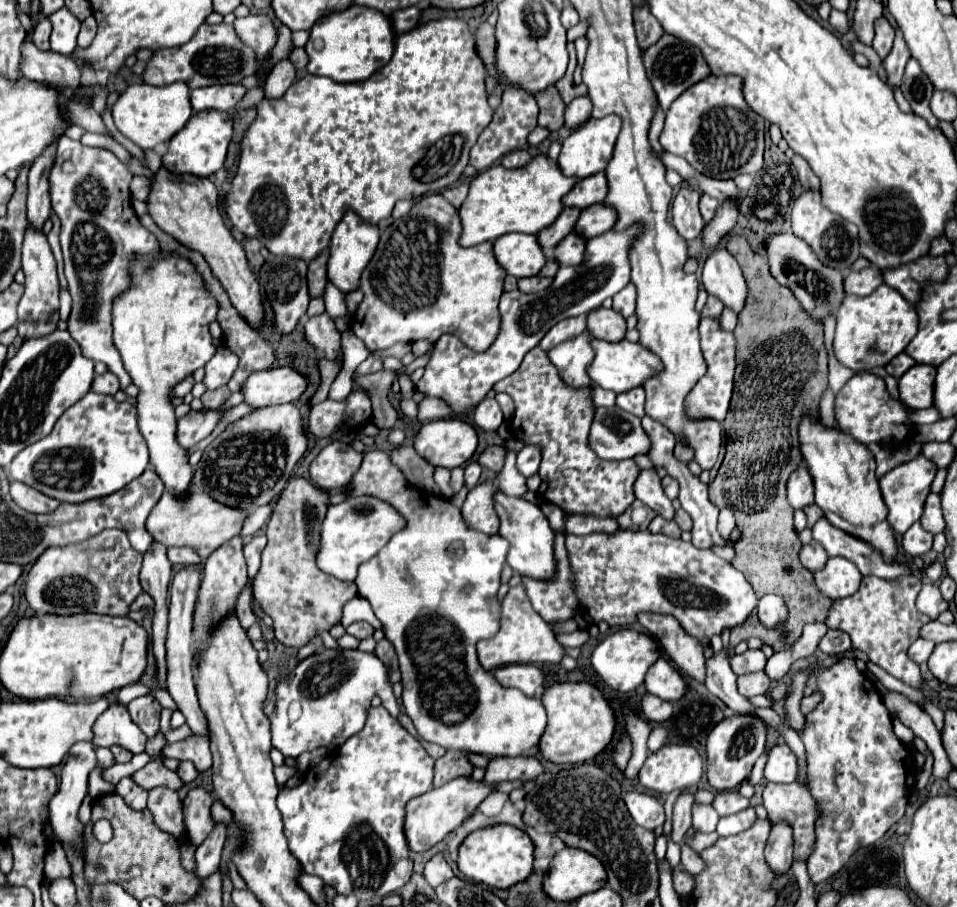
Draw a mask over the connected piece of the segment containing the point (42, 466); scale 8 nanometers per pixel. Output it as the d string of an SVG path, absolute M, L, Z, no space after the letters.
M88 392L84 398L80 398L60 420L56 422L56 428L36 444L24 448L24 452L18 452L8 466L8 476L16 482L24 482L36 490L40 490L46 496L52 496L60 502L84 502L92 498L108 496L120 488L124 488L128 482L138 478L148 468L148 448L144 444L144 438L138 430L136 420L136 408L128 402L116 402L112 396Z

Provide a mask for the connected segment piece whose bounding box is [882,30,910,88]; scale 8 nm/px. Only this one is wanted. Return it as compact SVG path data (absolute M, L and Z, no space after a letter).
M898 30L896 34L896 40L894 40L894 46L892 46L892 52L882 60L882 66L886 70L886 80L892 88L898 88L900 86L900 80L902 80L902 74L904 74L904 66L910 58L910 52L908 52L908 46L902 38L902 32Z

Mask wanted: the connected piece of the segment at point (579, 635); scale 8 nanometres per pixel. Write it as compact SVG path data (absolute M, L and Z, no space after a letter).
M577 629L570 634L557 634L556 637L563 646L576 648L581 647L589 639L589 633L587 630Z

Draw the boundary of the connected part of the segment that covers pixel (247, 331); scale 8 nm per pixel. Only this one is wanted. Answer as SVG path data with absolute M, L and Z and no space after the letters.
M144 214L142 218L140 218L140 222L142 222L142 226L144 228L148 228L158 240L160 240L160 248L164 250L164 252L172 252L172 250L176 250L176 252L180 252L182 256L188 256L194 264L196 264L196 268L202 272L202 276L204 276L204 280L206 280L206 284L208 284L208 288L210 288L210 292L214 294L214 298L218 300L218 304L220 304L220 312L218 312L218 322L220 322L220 326L222 326L222 330L224 330L224 340L222 342L226 342L226 346L234 352L234 354L238 354L238 358L240 358L240 364L238 364L238 368L236 368L236 372L234 372L232 378L228 382L227 386L229 387L231 392L238 392L241 390L243 383L246 378L252 374L252 372L268 369L274 364L274 352L272 352L272 346L262 338L262 334L258 334L258 330L256 328L252 328L236 310L234 310L234 306L232 306L232 302L230 302L230 298L228 298L228 294L226 294L226 290L222 288L222 284L218 282L218 278L212 274L212 270L210 270L210 266L208 266L208 262L200 256L200 252L194 252L194 250L188 250L188 248L184 248L178 240L174 240L172 236L168 236L166 232L162 232L156 224L154 224L154 220L148 216L148 214Z

